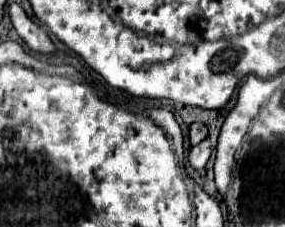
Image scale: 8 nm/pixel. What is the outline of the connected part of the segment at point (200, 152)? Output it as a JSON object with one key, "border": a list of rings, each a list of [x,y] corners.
{"border":[[[206,138],[206,140],[202,140],[198,146],[194,146],[194,148],[190,150],[188,162],[190,162],[190,166],[192,166],[194,170],[202,170],[202,168],[206,166],[210,154],[212,154],[212,146],[210,146],[210,140]]]}

